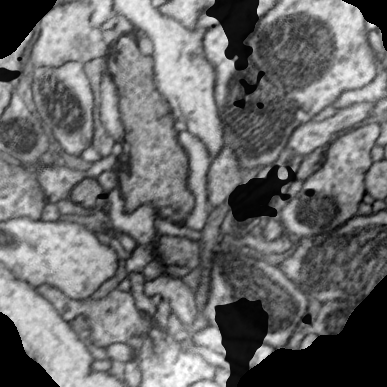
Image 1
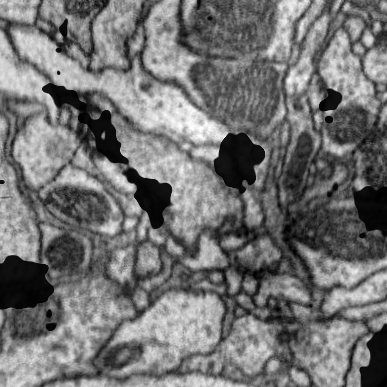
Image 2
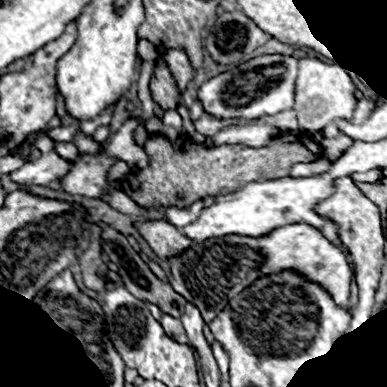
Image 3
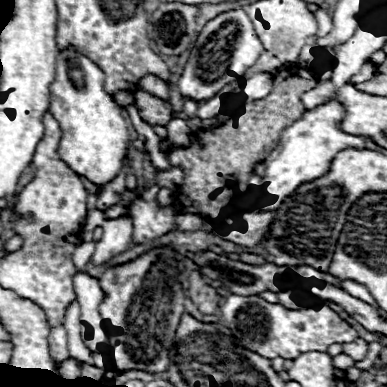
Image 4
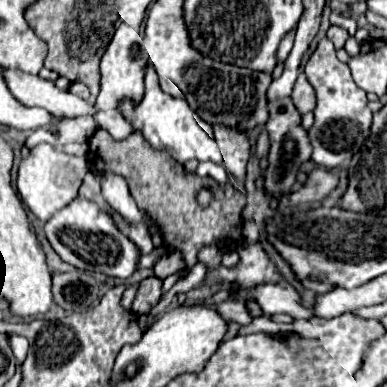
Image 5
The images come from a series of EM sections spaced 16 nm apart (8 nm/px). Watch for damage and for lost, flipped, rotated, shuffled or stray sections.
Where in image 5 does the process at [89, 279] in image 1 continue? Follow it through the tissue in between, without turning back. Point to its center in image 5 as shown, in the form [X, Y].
[182, 341]

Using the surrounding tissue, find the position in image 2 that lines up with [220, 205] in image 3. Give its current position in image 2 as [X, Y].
[180, 133]

